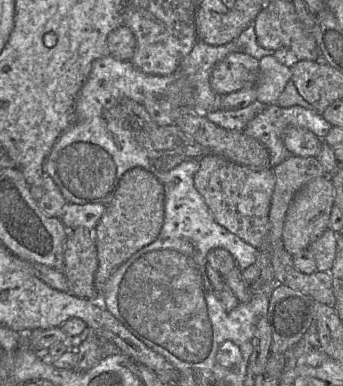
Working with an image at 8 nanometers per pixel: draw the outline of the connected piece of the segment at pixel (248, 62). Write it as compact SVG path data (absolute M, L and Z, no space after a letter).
M232 52L213 68L210 84L219 95L255 87L260 73L259 59L244 53Z

